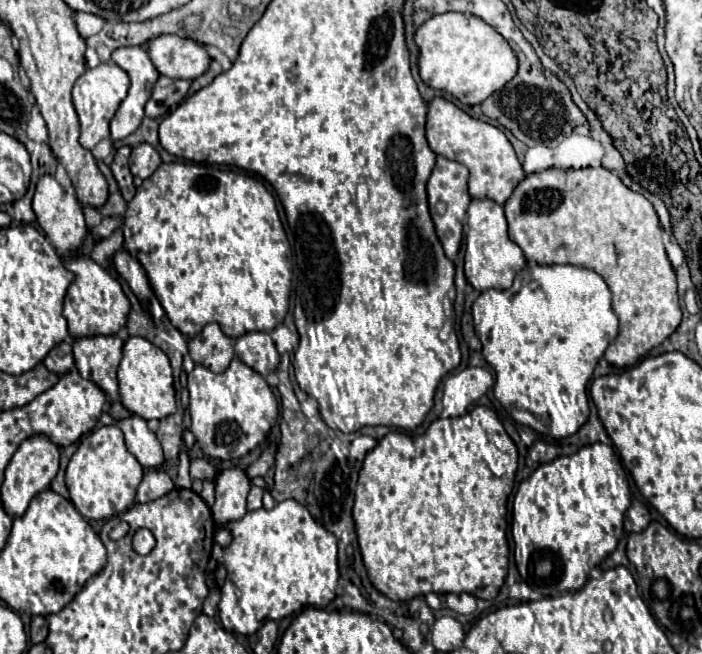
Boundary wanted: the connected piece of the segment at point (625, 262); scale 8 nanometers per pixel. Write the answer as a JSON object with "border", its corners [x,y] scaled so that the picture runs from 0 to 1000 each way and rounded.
{"border":[[[832,255],[832,258],[812,258],[812,261],[801,261],[801,258],[778,258],[778,261],[769,261],[769,265],[758,265],[752,268],[729,295],[729,301],[724,304],[724,310],[718,313],[718,323],[721,323],[721,335],[724,335],[724,359],[726,365],[746,384],[752,402],[766,402],[766,405],[821,405],[821,408],[832,408],[832,411],[843,411],[849,414],[860,430],[863,436],[869,439],[869,448],[872,448],[872,476],[880,482],[883,488],[883,509],[880,515],[866,528],[863,540],[860,540],[860,549],[875,558],[875,561],[903,561],[926,534],[937,531],[949,515],[954,515],[963,500],[969,497],[969,488],[972,488],[972,476],[969,476],[969,466],[966,466],[966,448],[963,448],[963,420],[960,420],[960,411],[952,399],[952,390],[946,384],[946,372],[943,372],[943,350],[940,350],[940,341],[937,341],[937,329],[929,317],[929,310],[923,304],[917,304],[912,295],[889,286],[889,280],[866,258],[860,255]]]}

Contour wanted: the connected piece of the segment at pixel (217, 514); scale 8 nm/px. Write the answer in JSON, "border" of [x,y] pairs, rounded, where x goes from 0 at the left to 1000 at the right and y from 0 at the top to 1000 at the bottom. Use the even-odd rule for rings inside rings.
{"border":[[[328,714],[311,726],[308,766],[302,772],[302,794],[308,809],[316,809],[322,800],[339,797],[350,787],[350,757],[356,745],[356,732],[342,714]]]}

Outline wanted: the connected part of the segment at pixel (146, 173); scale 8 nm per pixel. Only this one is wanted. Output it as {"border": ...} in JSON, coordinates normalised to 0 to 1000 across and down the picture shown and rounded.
{"border":[[[199,219],[197,225],[188,225],[188,234],[185,234],[185,261],[188,261],[188,268],[208,274],[225,258],[228,249],[231,249],[228,237],[217,222]]]}

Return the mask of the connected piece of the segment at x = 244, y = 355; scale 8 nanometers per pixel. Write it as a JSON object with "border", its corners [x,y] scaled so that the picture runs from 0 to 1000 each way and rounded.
{"border":[[[359,506],[339,515],[333,524],[333,537],[345,555],[368,567],[373,576],[385,573],[399,555],[399,543],[393,537],[390,521],[382,509],[373,506]]]}

